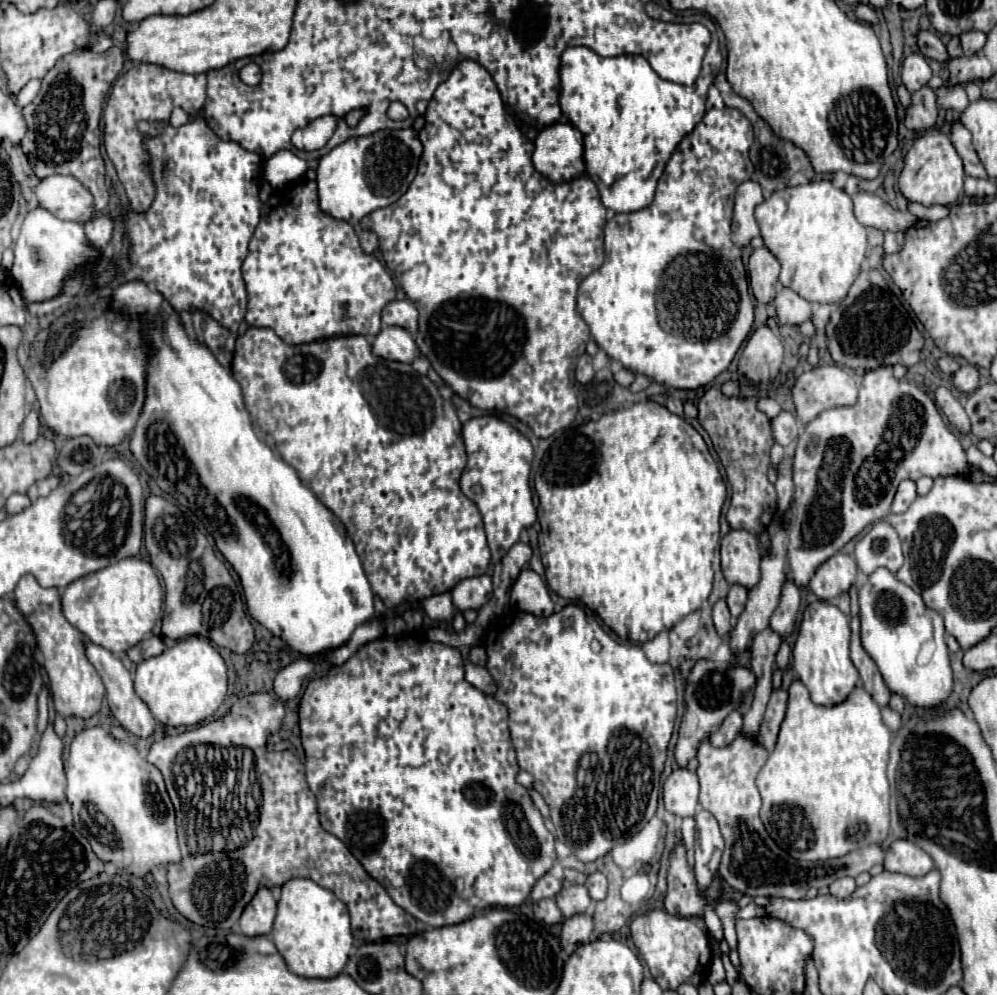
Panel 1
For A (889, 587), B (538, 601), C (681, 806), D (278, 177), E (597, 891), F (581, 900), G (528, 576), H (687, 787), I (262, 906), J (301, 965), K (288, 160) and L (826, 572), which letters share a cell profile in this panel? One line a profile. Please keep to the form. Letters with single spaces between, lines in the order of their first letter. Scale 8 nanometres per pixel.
A
B G
C H
D K
E
F
I
J
L

